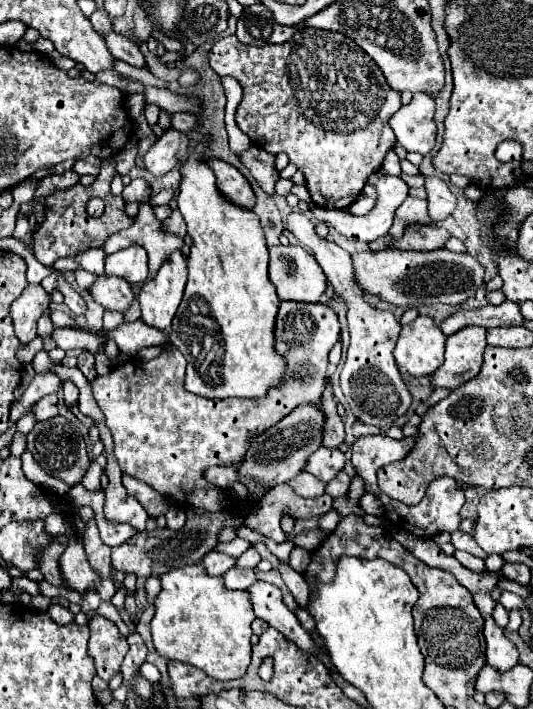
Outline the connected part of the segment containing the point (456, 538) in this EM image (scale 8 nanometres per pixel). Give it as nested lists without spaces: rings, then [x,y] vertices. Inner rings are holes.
[[[459,530],[459,532],[455,532],[455,534],[453,534],[451,544],[453,544],[457,550],[471,552],[474,556],[479,556],[479,546],[475,540],[473,540],[473,536],[471,536],[471,534],[465,534],[465,532],[461,532],[461,530]]]

